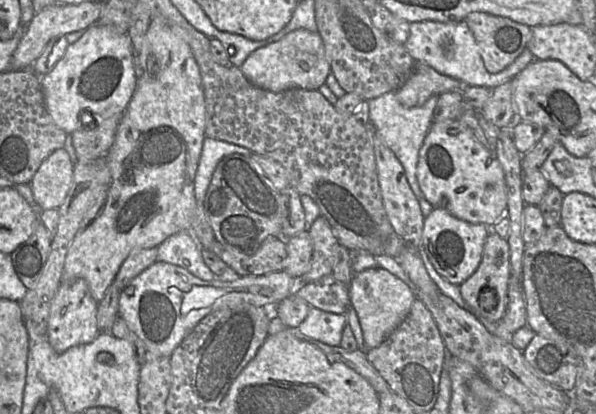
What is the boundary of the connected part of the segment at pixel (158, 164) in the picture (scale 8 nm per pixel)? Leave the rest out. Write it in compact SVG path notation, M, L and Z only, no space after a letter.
M152 17L148 32L143 38L138 61L139 69L135 91L126 110L120 118L114 142L109 151L105 154L108 161L111 180L107 185L106 192L100 194L96 199L96 202L82 219L80 227L67 252L62 275L62 281L84 279L87 282L92 297L98 303L104 298L108 287L114 282L120 266L133 250L157 248L169 236L180 231L188 231L191 228L191 222L197 203L194 196L194 180L204 139L206 137L206 106L199 66L190 46L181 37L174 33L174 31L161 18L156 17Z

